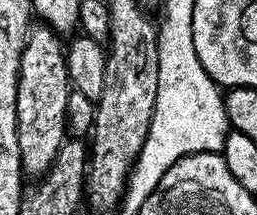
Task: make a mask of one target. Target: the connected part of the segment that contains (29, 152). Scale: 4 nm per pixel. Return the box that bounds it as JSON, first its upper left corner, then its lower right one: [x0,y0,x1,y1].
[17,26,71,178]

